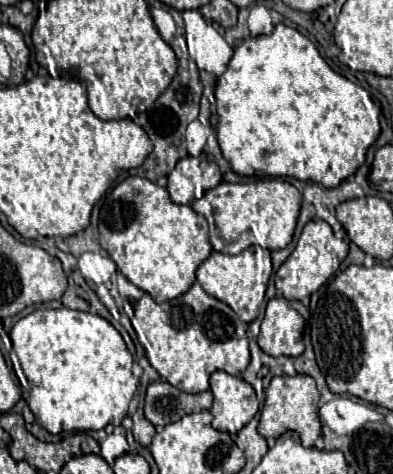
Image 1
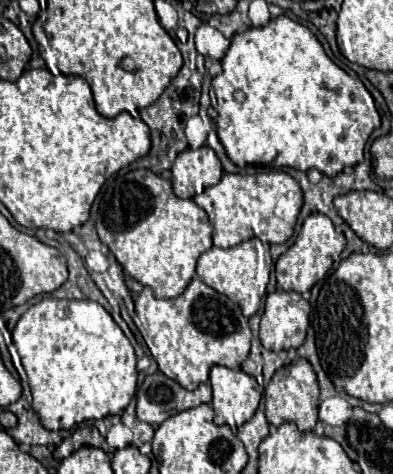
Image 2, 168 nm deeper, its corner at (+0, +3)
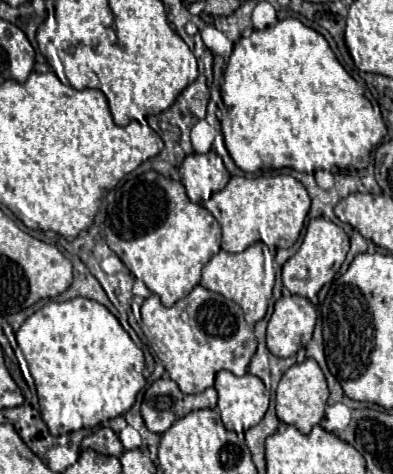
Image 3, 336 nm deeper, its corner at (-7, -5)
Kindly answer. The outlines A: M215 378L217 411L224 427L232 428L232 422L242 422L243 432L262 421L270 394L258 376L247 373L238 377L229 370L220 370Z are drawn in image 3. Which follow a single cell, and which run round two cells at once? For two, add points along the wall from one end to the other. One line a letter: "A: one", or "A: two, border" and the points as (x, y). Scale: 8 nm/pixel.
A: one

